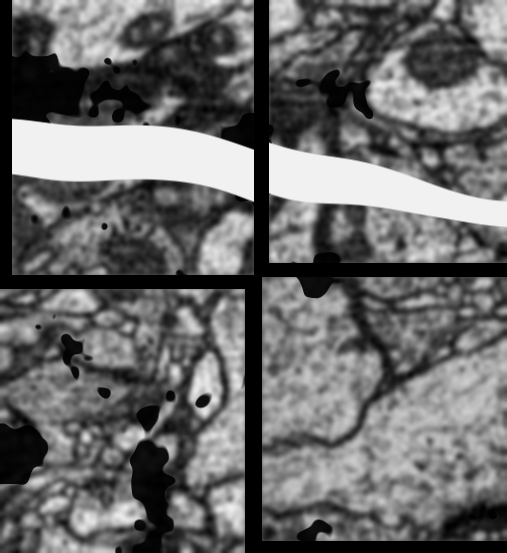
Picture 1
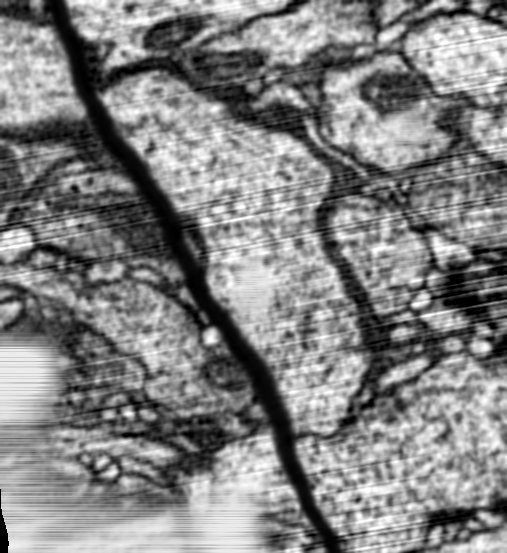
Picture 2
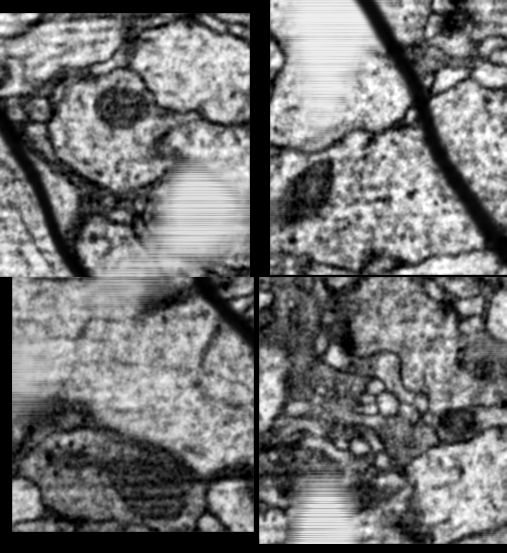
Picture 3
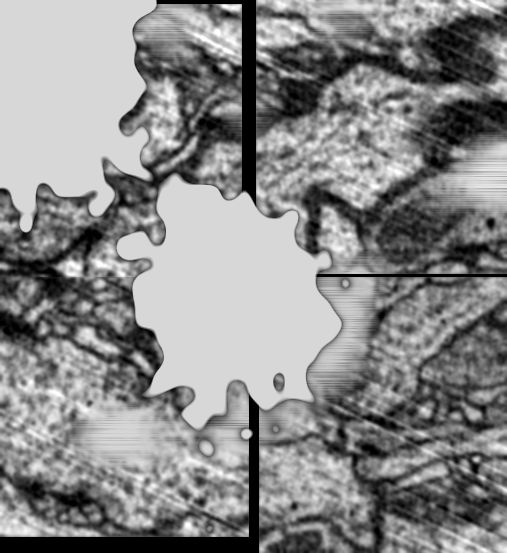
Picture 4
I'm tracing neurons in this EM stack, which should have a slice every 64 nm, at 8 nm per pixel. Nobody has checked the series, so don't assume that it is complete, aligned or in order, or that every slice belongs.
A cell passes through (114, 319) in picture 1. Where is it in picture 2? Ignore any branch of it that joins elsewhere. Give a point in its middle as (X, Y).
(100, 273)

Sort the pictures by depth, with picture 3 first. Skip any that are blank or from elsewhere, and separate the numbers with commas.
3, 2, 4, 1

